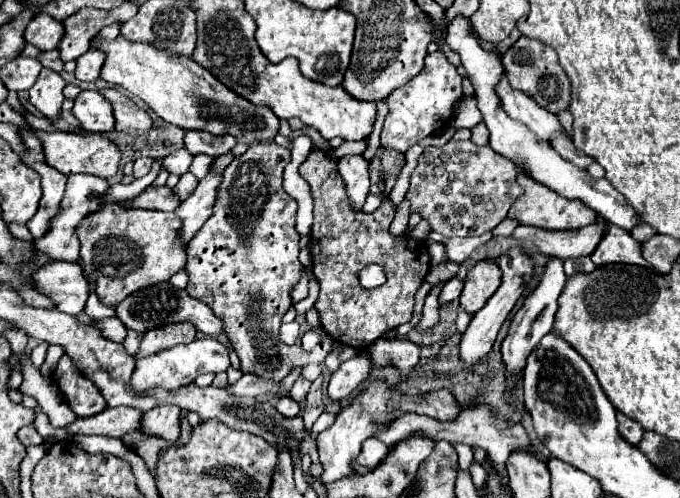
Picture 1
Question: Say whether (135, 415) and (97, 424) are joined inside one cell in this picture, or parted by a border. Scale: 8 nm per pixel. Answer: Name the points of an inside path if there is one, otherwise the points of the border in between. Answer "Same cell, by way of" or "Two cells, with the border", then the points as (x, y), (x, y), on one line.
Same cell, by way of (117, 424)

